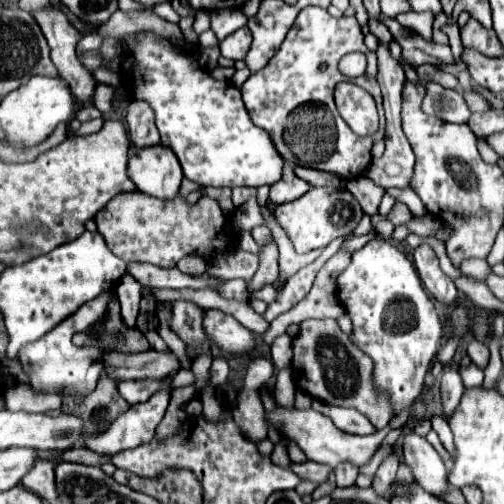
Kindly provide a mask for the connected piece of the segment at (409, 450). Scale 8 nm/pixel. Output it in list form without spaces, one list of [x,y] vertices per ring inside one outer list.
[[[409,432],[403,438],[403,460],[411,468],[415,480],[425,488],[425,492],[433,496],[441,496],[449,482],[447,482],[447,470],[441,460],[441,456],[435,452],[435,448],[415,432]]]

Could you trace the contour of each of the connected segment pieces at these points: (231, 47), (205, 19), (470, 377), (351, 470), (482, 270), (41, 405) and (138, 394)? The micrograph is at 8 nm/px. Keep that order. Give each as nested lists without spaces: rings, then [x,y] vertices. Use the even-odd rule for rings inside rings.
[[[247,26],[235,30],[233,34],[229,34],[223,42],[219,42],[221,46],[221,54],[225,58],[231,58],[231,60],[241,60],[245,58],[249,46],[251,46],[251,30]]]
[[[199,10],[199,12],[195,14],[193,28],[198,35],[200,35],[202,32],[206,30],[209,30],[210,24],[211,18],[209,18],[209,14],[207,14],[205,10]]]
[[[471,363],[466,368],[460,369],[459,372],[466,388],[480,386],[483,383],[484,372],[474,363]]]
[[[339,464],[335,468],[335,482],[339,488],[349,488],[355,486],[355,478],[359,474],[359,468],[351,466],[351,464]]]
[[[463,260],[463,262],[459,264],[459,270],[461,270],[463,274],[471,274],[471,276],[483,280],[485,274],[487,274],[491,268],[489,268],[489,264],[487,264],[485,260]]]
[[[19,382],[13,388],[5,390],[5,402],[9,410],[27,410],[27,412],[47,412],[61,406],[61,396],[57,394],[37,394],[27,384]]]
[[[125,380],[117,384],[119,394],[129,402],[129,404],[139,404],[145,402],[151,394],[155,394],[155,380]]]

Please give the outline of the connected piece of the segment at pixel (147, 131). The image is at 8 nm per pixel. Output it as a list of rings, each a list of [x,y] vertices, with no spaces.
[[[131,102],[127,108],[127,132],[135,148],[149,148],[149,146],[159,146],[159,132],[155,126],[153,110],[145,102]]]

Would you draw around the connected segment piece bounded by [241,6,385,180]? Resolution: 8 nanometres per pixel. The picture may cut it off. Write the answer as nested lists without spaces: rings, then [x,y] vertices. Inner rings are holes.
[[[307,6],[299,12],[287,38],[283,40],[277,54],[269,60],[269,64],[257,74],[251,74],[247,78],[247,82],[241,86],[241,94],[253,124],[263,128],[271,136],[277,152],[285,162],[307,168],[315,168],[327,162],[327,168],[319,170],[341,176],[343,180],[353,180],[359,178],[361,172],[365,172],[367,166],[371,164],[373,138],[383,138],[385,134],[381,92],[375,76],[377,76],[375,52],[371,52],[363,44],[363,32],[357,18],[347,18],[347,16],[335,18],[319,6]],[[355,50],[363,52],[369,64],[365,76],[353,78],[353,84],[365,88],[375,98],[381,118],[379,130],[373,136],[369,134],[365,138],[351,132],[351,128],[339,116],[333,102],[335,84],[347,80],[337,70],[337,64],[345,54]],[[323,64],[327,66],[327,70],[321,70]],[[333,134],[335,134],[335,148],[331,140]]]

